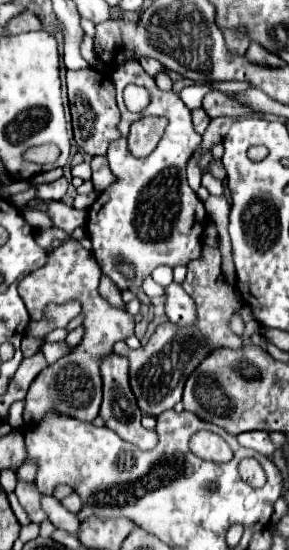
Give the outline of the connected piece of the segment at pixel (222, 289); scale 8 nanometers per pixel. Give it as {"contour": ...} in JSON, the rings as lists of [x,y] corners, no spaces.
{"contour":[[[202,245],[202,255],[188,263],[186,279],[182,287],[196,303],[196,321],[192,325],[174,325],[170,321],[162,323],[150,341],[140,349],[130,349],[126,343],[114,345],[116,353],[122,353],[130,359],[130,385],[136,395],[138,407],[148,415],[160,415],[162,411],[172,409],[182,399],[182,389],[190,373],[216,349],[240,349],[242,339],[228,329],[230,315],[240,309],[242,299],[234,287],[224,283],[220,271],[220,251],[210,245]]]}

